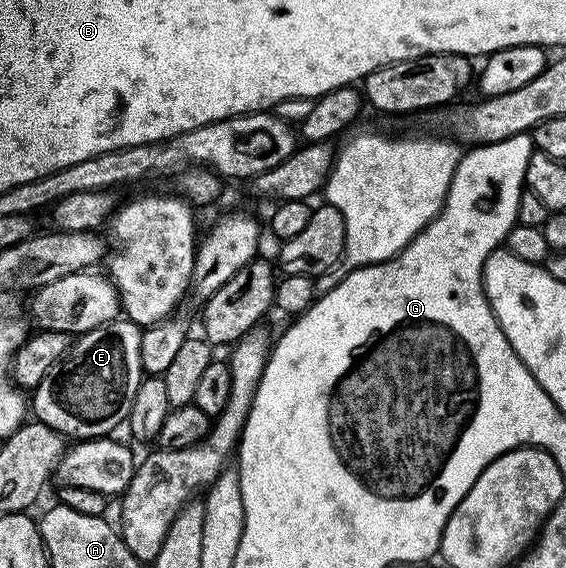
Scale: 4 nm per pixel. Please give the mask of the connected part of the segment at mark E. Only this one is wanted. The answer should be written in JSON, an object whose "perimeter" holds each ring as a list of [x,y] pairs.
{"perimeter":[[[117,317],[98,329],[90,329],[84,335],[77,335],[68,344],[68,351],[48,372],[46,377],[30,395],[30,411],[39,422],[59,435],[72,441],[102,439],[113,434],[116,426],[123,424],[134,405],[134,393],[138,393],[140,380],[145,378],[142,369],[141,327],[127,317]]]}

